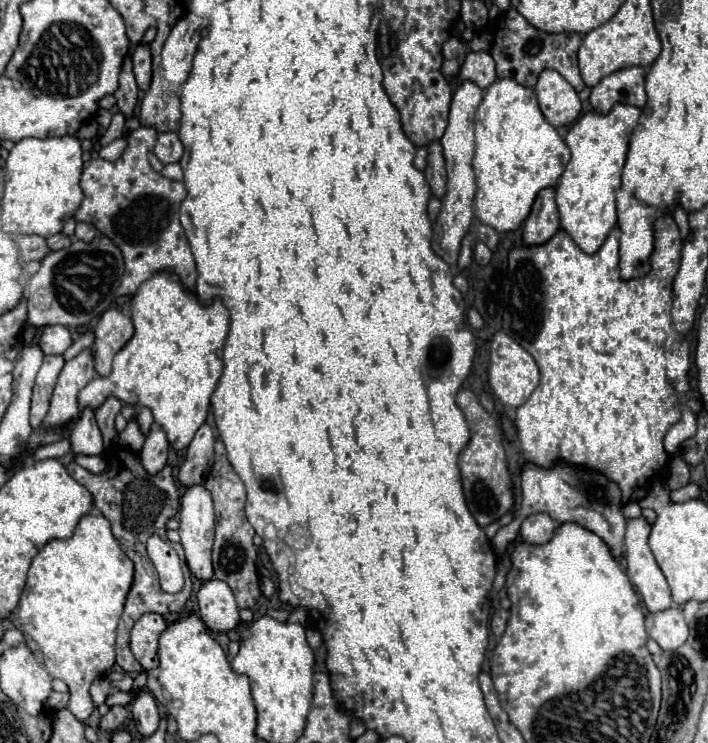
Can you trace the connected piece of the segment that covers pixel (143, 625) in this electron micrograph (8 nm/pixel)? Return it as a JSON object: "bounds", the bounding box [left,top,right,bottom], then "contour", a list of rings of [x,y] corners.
{"bounds":[130,613,166,671],"contour":[[[146,613],[134,623],[130,631],[132,655],[140,661],[144,671],[154,669],[158,665],[156,649],[158,649],[158,637],[164,629],[166,629],[166,621],[162,615]]]}

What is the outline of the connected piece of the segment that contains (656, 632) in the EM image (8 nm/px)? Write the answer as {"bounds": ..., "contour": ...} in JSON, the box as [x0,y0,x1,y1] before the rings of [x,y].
{"bounds":[650,607,688,651],"contour":[[[670,607],[666,611],[656,613],[650,637],[664,651],[672,651],[672,649],[678,649],[680,645],[684,645],[684,641],[688,639],[688,627],[684,623],[682,609],[680,607]]]}

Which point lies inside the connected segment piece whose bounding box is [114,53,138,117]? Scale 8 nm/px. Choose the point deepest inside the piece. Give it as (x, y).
(127, 94)

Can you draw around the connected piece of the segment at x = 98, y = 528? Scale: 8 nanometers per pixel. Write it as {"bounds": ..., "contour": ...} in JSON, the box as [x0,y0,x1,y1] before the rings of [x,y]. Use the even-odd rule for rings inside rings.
{"bounds":[18,513,134,723],"contour":[[[100,513],[84,515],[70,539],[52,539],[32,559],[18,605],[22,633],[50,676],[70,687],[66,709],[82,723],[96,709],[88,693],[90,683],[114,665],[116,625],[132,579],[134,565],[114,539],[110,521]]]}

